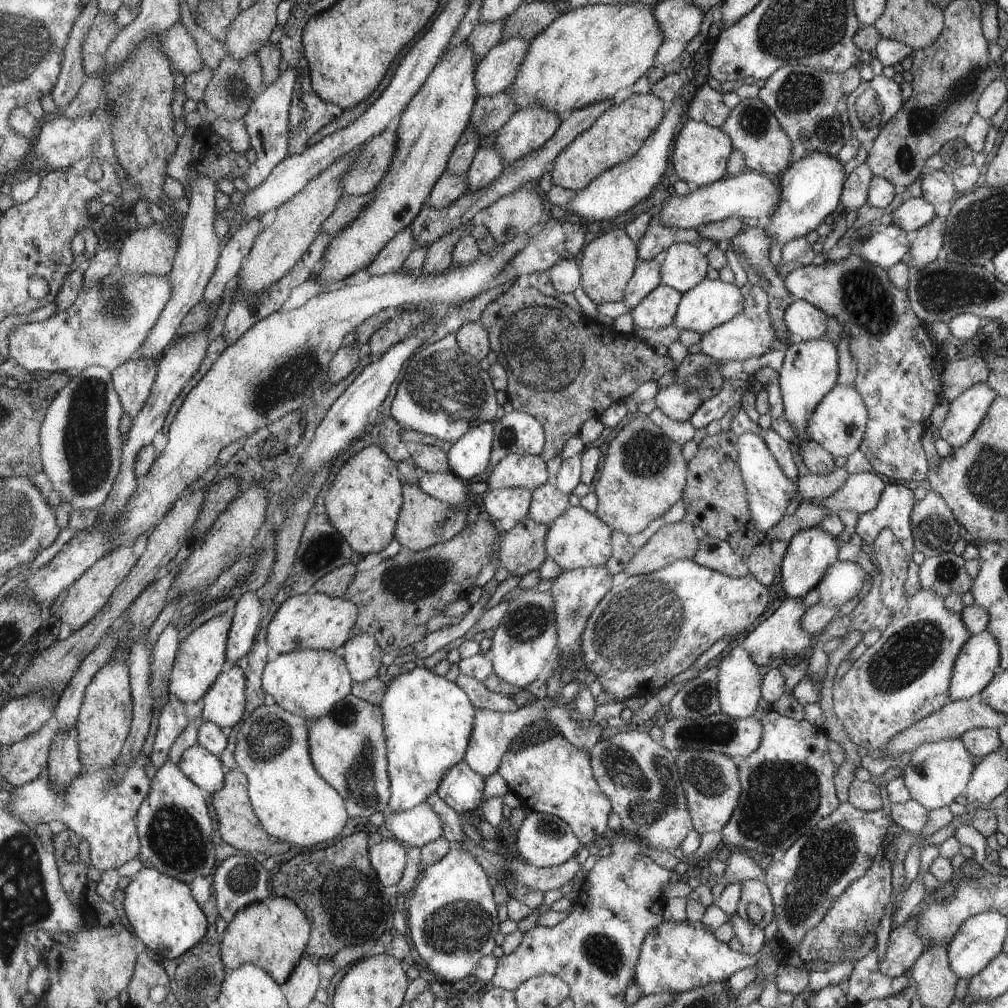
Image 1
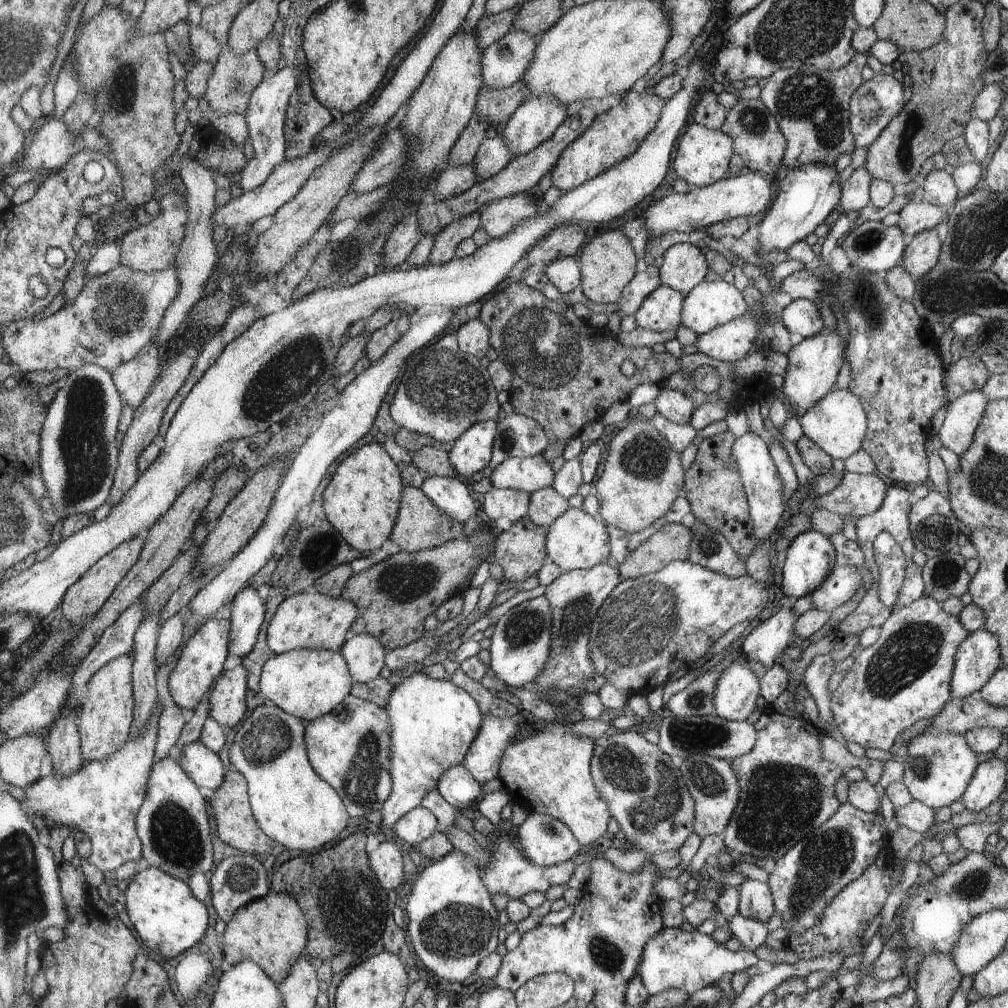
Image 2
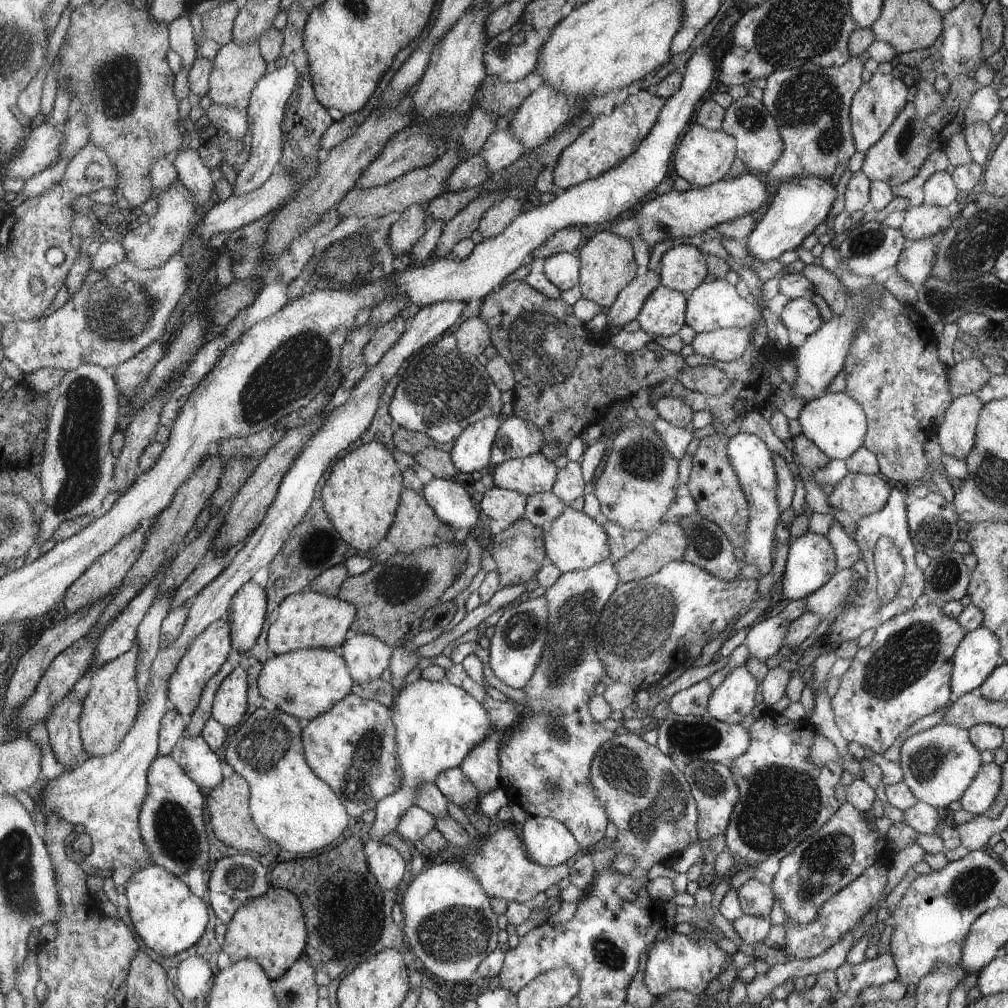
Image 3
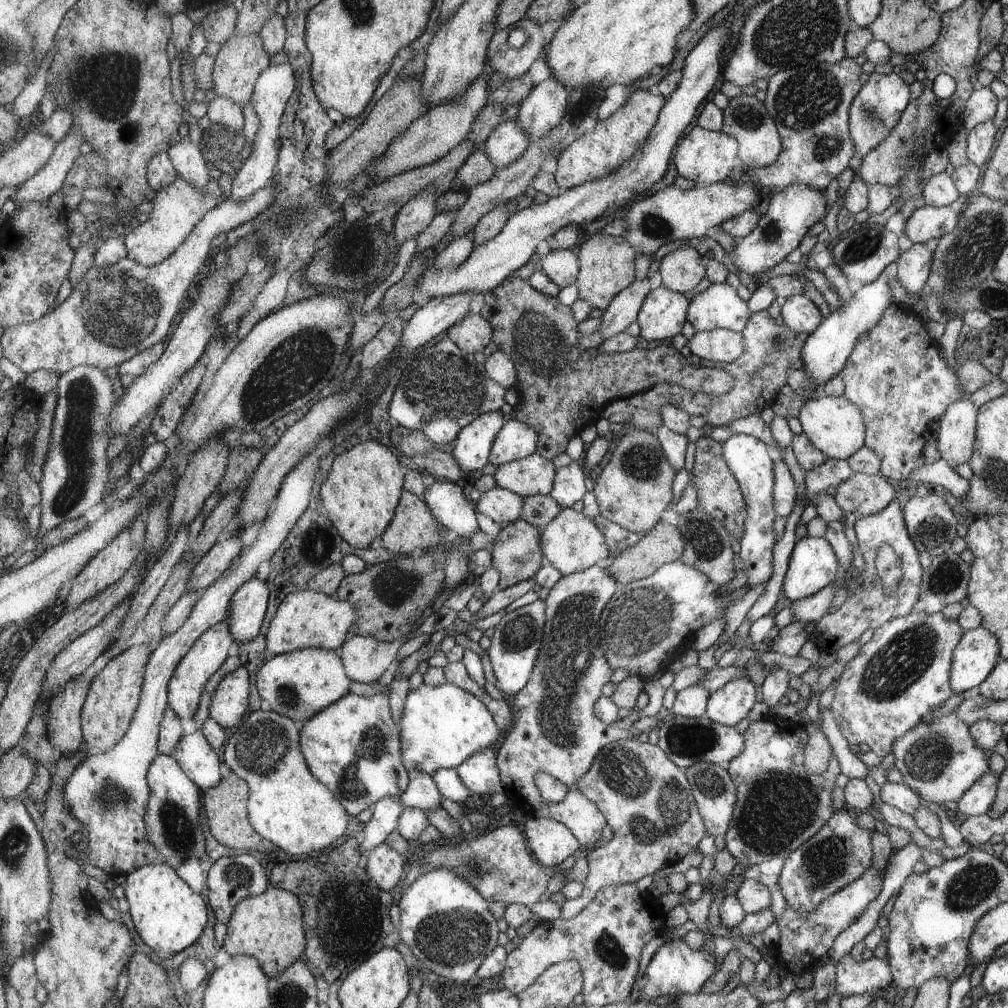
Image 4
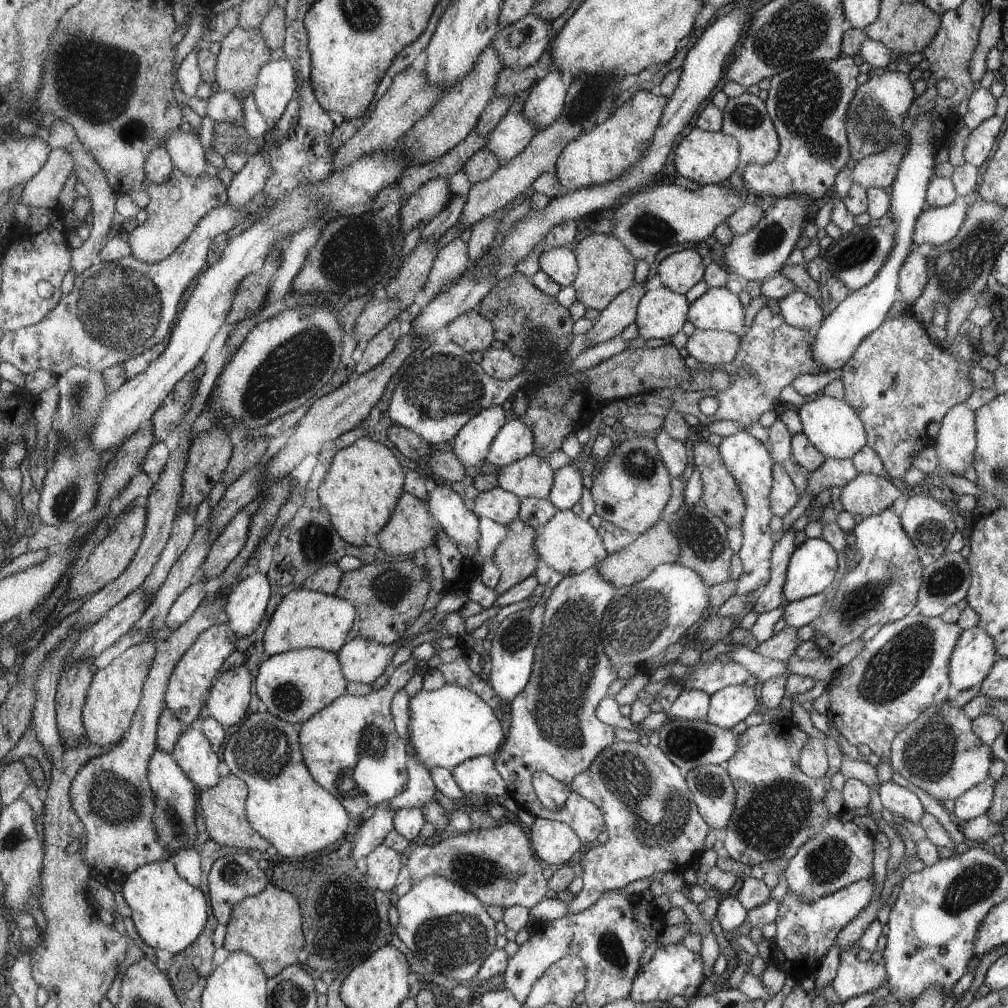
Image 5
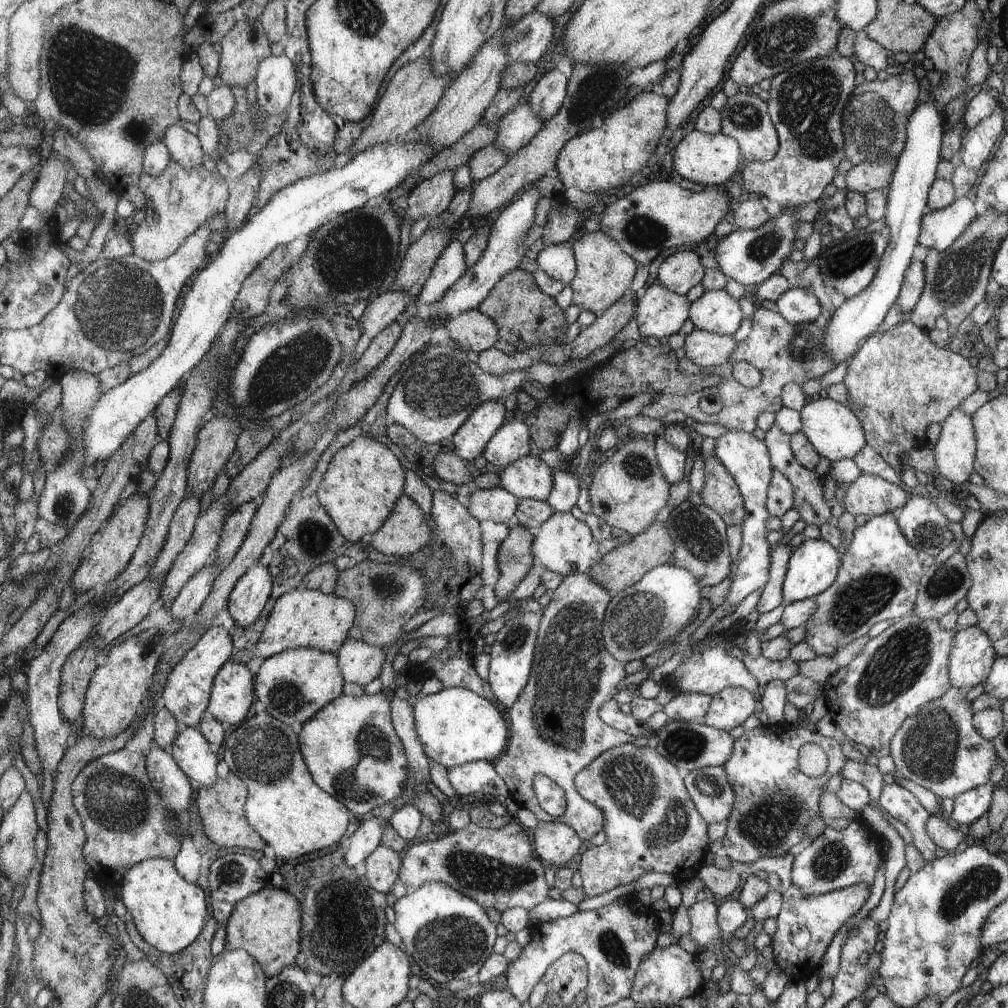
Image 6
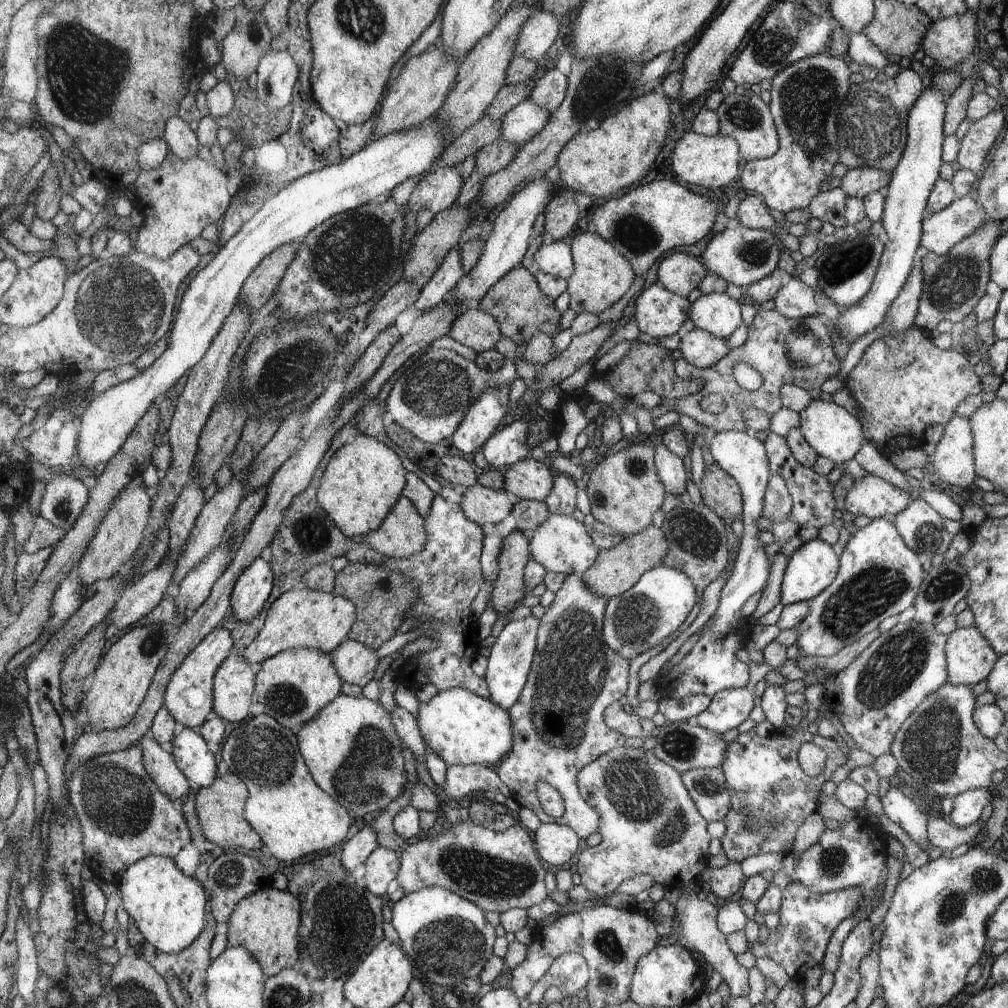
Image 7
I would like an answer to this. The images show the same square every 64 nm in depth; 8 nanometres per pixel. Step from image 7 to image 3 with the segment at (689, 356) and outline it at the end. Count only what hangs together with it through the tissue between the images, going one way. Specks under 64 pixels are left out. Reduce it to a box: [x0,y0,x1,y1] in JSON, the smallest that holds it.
[692,328,753,361]

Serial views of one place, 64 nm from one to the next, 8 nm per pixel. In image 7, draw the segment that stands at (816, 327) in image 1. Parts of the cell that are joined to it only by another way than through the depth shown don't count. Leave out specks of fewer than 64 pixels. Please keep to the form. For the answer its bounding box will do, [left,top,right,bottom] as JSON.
[774,276,818,319]

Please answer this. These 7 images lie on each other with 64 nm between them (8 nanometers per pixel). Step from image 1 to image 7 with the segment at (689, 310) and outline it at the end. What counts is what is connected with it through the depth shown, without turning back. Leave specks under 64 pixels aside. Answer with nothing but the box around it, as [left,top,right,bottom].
[691,291,742,339]

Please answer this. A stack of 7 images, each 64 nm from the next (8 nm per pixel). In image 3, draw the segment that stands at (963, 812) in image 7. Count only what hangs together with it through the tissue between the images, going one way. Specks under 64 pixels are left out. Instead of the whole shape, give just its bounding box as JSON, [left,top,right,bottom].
[960,762,1002,815]

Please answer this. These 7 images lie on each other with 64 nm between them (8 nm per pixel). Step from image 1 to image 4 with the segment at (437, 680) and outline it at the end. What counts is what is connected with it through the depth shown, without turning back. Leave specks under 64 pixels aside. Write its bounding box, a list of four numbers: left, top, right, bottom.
[358,683,500,854]

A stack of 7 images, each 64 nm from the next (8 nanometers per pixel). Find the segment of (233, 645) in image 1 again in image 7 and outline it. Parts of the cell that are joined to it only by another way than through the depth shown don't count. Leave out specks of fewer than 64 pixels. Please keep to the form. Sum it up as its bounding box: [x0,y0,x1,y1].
[230,557,274,622]

